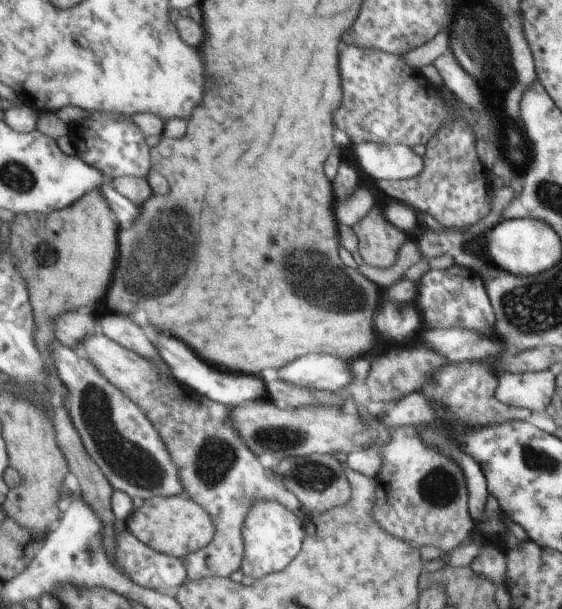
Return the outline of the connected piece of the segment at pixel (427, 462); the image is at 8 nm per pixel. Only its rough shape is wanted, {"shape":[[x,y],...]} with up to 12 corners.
{"shape":[[416,426],[383,457],[377,525],[450,552],[475,528],[461,467]]}

